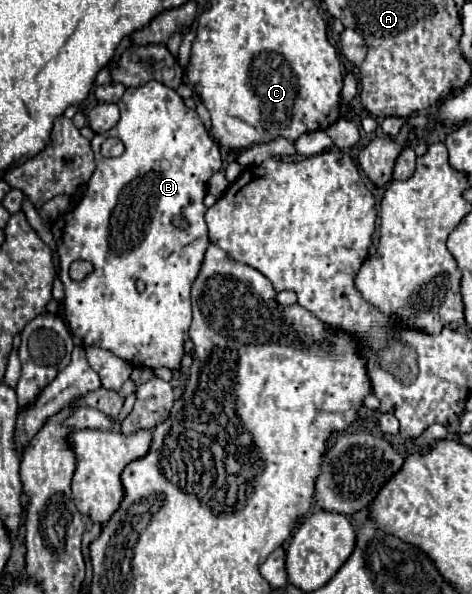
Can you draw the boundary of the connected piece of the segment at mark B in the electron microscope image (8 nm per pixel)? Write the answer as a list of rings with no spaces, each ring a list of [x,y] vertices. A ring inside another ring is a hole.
[[[150,80],[144,86],[126,88],[118,108],[118,124],[110,132],[96,134],[92,138],[96,172],[88,182],[86,194],[74,210],[60,216],[52,226],[60,258],[60,280],[66,294],[64,318],[68,320],[72,334],[84,340],[84,346],[110,350],[132,366],[166,366],[174,370],[180,366],[184,356],[184,340],[188,338],[192,322],[190,288],[210,244],[204,222],[206,186],[210,176],[220,170],[222,158],[218,144],[208,136],[196,110],[186,108],[182,98],[162,82]],[[108,136],[118,136],[124,142],[126,150],[122,156],[104,158],[100,154],[100,146]],[[178,214],[186,216],[190,224],[188,230],[172,226],[172,218]],[[76,260],[86,260],[94,266],[82,282],[74,282],[68,276],[68,268]],[[138,280],[146,284],[142,294],[136,288]]]

